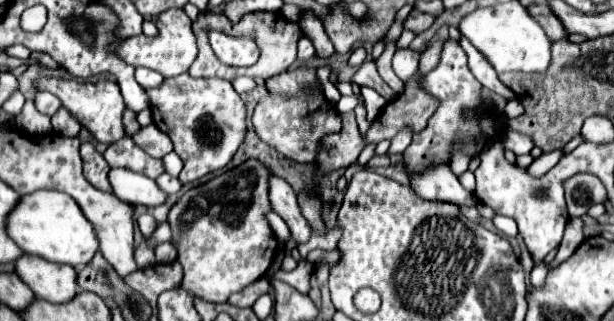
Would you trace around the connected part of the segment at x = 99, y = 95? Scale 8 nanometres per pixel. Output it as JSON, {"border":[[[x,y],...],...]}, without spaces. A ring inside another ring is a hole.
{"border":[[[37,78],[37,80],[33,80],[33,86],[37,90],[57,94],[61,104],[65,108],[69,108],[69,112],[75,114],[81,120],[81,124],[91,132],[91,136],[97,142],[113,144],[113,142],[117,142],[125,136],[123,122],[121,122],[125,102],[123,102],[123,96],[121,96],[119,86],[115,82],[99,80],[99,82],[93,84],[93,82],[81,82],[81,80],[75,80],[75,78],[69,78],[69,80],[63,80],[63,78]]]}

